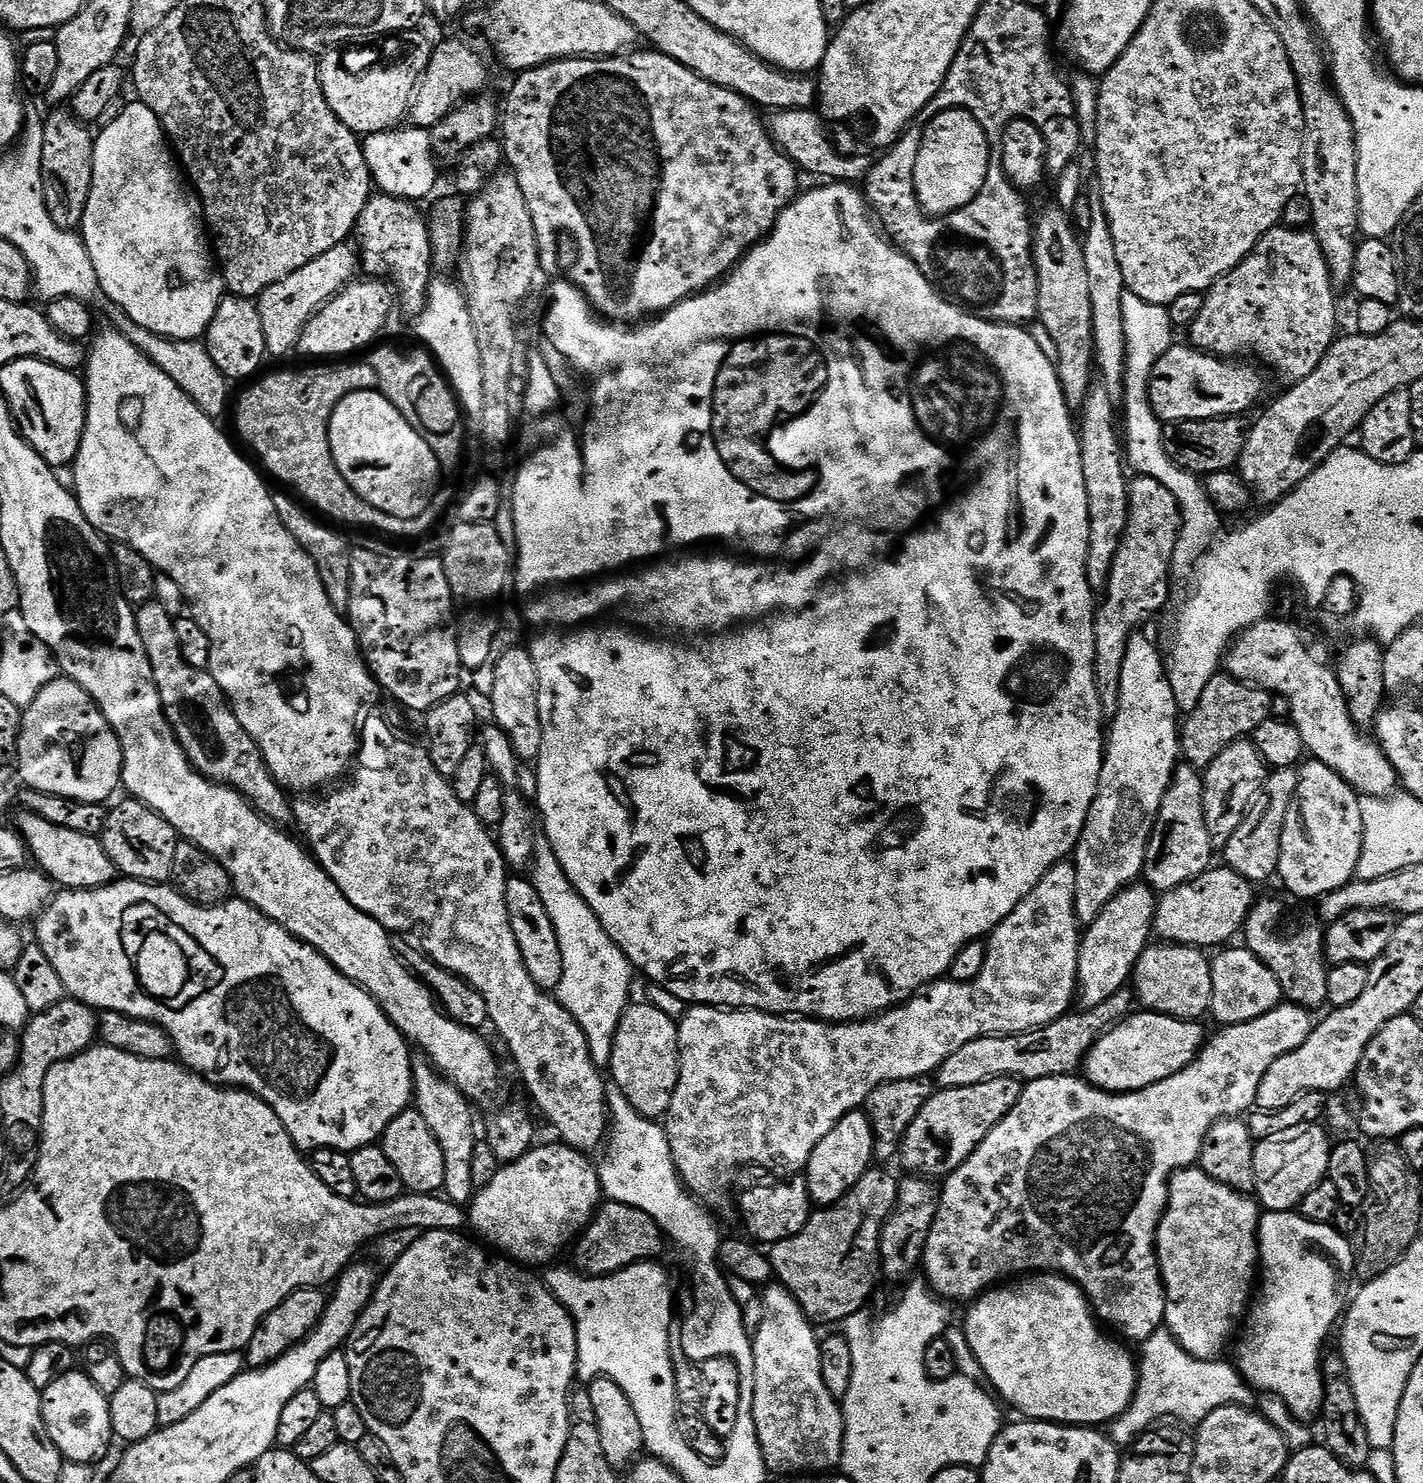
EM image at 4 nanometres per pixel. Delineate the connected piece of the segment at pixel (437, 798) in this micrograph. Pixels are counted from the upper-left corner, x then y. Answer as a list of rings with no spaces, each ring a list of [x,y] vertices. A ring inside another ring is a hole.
[[[365,719],[362,724],[362,735],[359,737],[358,759],[351,769],[349,784],[341,783],[341,788],[333,787],[329,796],[324,794],[312,794],[307,798],[300,798],[293,803],[292,814],[295,824],[297,823],[304,831],[303,839],[307,847],[315,856],[320,866],[326,870],[326,874],[346,894],[346,898],[358,910],[373,916],[383,928],[388,929],[392,934],[408,934],[413,932],[417,936],[419,947],[424,949],[425,954],[438,966],[450,970],[455,976],[461,976],[482,998],[486,998],[486,1010],[491,1027],[496,1027],[500,1031],[500,1036],[504,1039],[504,1044],[508,1047],[508,1052],[512,1055],[512,1060],[516,1063],[516,1068],[520,1071],[520,1076],[524,1079],[524,1084],[528,1087],[528,1092],[532,1095],[531,1103],[540,1107],[540,1112],[552,1123],[552,1128],[557,1132],[559,1139],[563,1143],[577,1151],[592,1154],[596,1147],[605,1143],[610,1127],[610,1117],[608,1115],[608,1104],[606,1102],[606,1080],[602,1077],[601,1069],[590,1058],[590,1046],[586,1042],[586,1034],[578,1022],[574,1022],[572,1015],[560,1005],[559,999],[555,995],[541,992],[540,987],[530,978],[526,966],[522,962],[522,954],[518,950],[518,942],[514,942],[514,930],[510,930],[510,918],[506,910],[506,886],[510,879],[509,869],[504,863],[504,856],[500,853],[499,843],[494,839],[493,833],[485,828],[482,822],[472,813],[471,807],[463,804],[454,794],[449,777],[438,774],[434,762],[430,758],[427,747],[423,743],[411,744],[408,740],[403,740],[400,736],[392,733],[392,728],[384,720]]]

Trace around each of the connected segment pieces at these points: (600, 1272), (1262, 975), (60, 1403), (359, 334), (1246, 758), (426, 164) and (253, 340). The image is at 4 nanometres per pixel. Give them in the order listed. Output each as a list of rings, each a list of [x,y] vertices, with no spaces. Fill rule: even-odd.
[[[605,1201],[585,1227],[577,1241],[577,1269],[587,1275],[608,1276],[632,1264],[650,1262],[660,1258],[666,1237],[645,1211],[625,1203]],[[579,1243],[579,1244],[578,1244]]]
[[[1225,947],[1215,953],[1212,966],[1212,1006],[1211,1019],[1217,1020],[1217,1025],[1241,1024],[1254,1018],[1262,1018],[1270,1010],[1282,1003],[1278,978],[1270,974],[1268,967],[1258,959],[1247,947]]]
[[[73,1370],[62,1374],[58,1378],[54,1378],[54,1382],[50,1382],[50,1386],[46,1386],[40,1393],[40,1401],[42,1402],[42,1422],[46,1422],[46,1434],[50,1434],[50,1442],[54,1442],[54,1446],[58,1446],[60,1453],[64,1455],[65,1461],[76,1464],[96,1464],[108,1452],[108,1447],[114,1444],[112,1435],[112,1427],[110,1426],[110,1406],[108,1405],[109,1397],[102,1394],[102,1390],[98,1390],[98,1386],[94,1386],[94,1382],[90,1382],[87,1371]]]
[[[380,278],[357,279],[340,295],[327,300],[310,318],[310,322],[302,330],[299,355],[348,358],[351,357],[348,356],[351,352],[363,353],[373,343],[371,340],[387,326],[388,319],[392,316],[392,307],[397,307],[397,304],[391,283]]]
[[[1248,738],[1235,740],[1233,744],[1226,746],[1226,750],[1222,750],[1222,754],[1218,754],[1218,758],[1214,758],[1214,762],[1203,769],[1204,817],[1213,849],[1222,850],[1226,842],[1230,842],[1234,830],[1242,826],[1244,816],[1267,780],[1269,771],[1262,754],[1258,754],[1255,743]]]
[[[397,126],[387,132],[365,135],[362,140],[366,166],[375,187],[385,196],[421,202],[436,188],[437,161],[432,154],[432,133],[415,126]]]
[[[231,294],[223,296],[218,310],[214,310],[214,318],[202,337],[202,343],[208,348],[210,358],[214,358],[214,366],[218,366],[229,381],[255,377],[255,372],[266,361],[266,334],[262,334],[262,318],[258,314],[256,300]]]

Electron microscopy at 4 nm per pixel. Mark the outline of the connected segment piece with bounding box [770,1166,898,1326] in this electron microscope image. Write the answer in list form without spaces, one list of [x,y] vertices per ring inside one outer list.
[[[879,1167],[869,1170],[838,1203],[813,1211],[801,1232],[771,1245],[770,1259],[775,1279],[796,1299],[813,1325],[851,1321],[854,1313],[865,1311],[864,1303],[871,1298],[876,1288],[876,1279],[881,1279],[880,1235],[896,1206],[898,1180]]]

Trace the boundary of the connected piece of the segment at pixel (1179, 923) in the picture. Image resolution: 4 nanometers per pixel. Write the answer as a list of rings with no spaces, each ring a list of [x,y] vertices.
[[[1213,866],[1198,878],[1163,893],[1156,902],[1156,917],[1152,920],[1155,935],[1169,944],[1184,944],[1201,950],[1219,949],[1227,945],[1232,935],[1239,933],[1252,909],[1253,881],[1242,878],[1227,866]]]

